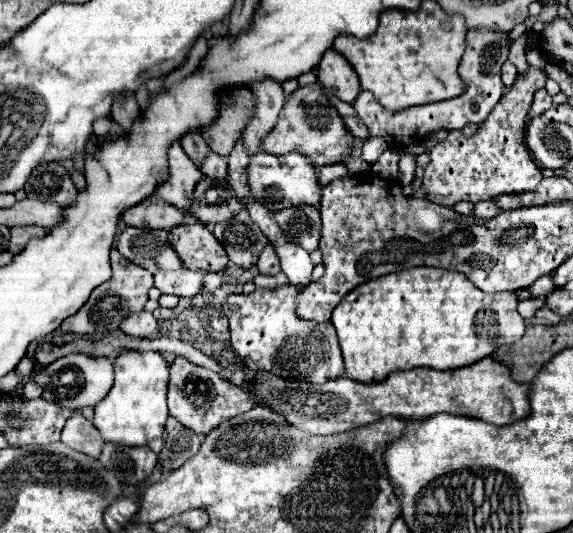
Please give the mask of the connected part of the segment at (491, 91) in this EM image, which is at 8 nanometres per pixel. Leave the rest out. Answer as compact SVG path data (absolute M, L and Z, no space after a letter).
M478 29L478 31L468 31L468 45L466 45L466 53L460 61L458 73L460 79L464 81L466 89L462 95L444 101L444 103L430 103L424 105L422 109L410 107L398 113L392 113L388 109L384 109L368 91L360 91L360 95L356 97L356 101L352 103L352 107L356 109L356 115L360 117L360 121L368 127L368 137L382 137L386 139L386 143L390 145L390 149L400 149L406 147L410 143L418 143L422 141L430 131L436 129L462 129L468 123L482 123L488 113L494 109L494 105L500 101L502 97L502 81L500 81L500 67L508 57L508 49L510 43L506 41L504 33L494 33L494 31L486 31L486 29Z

